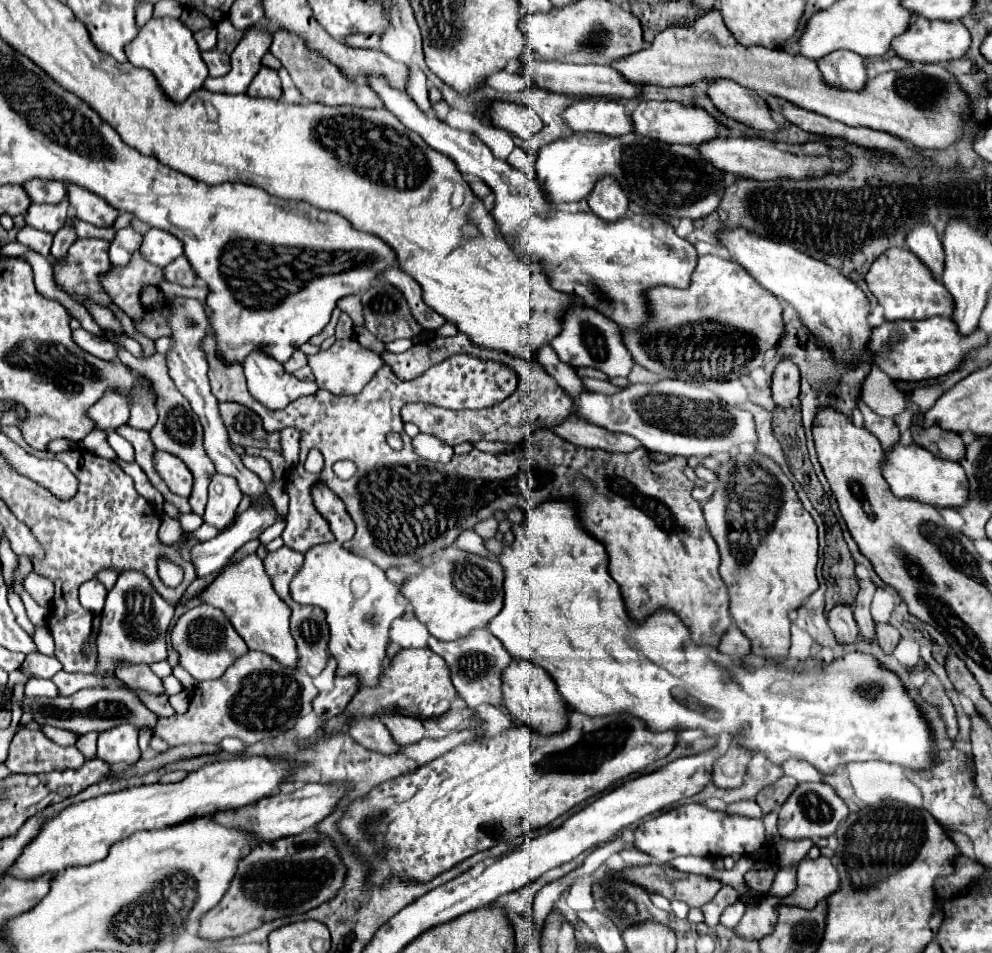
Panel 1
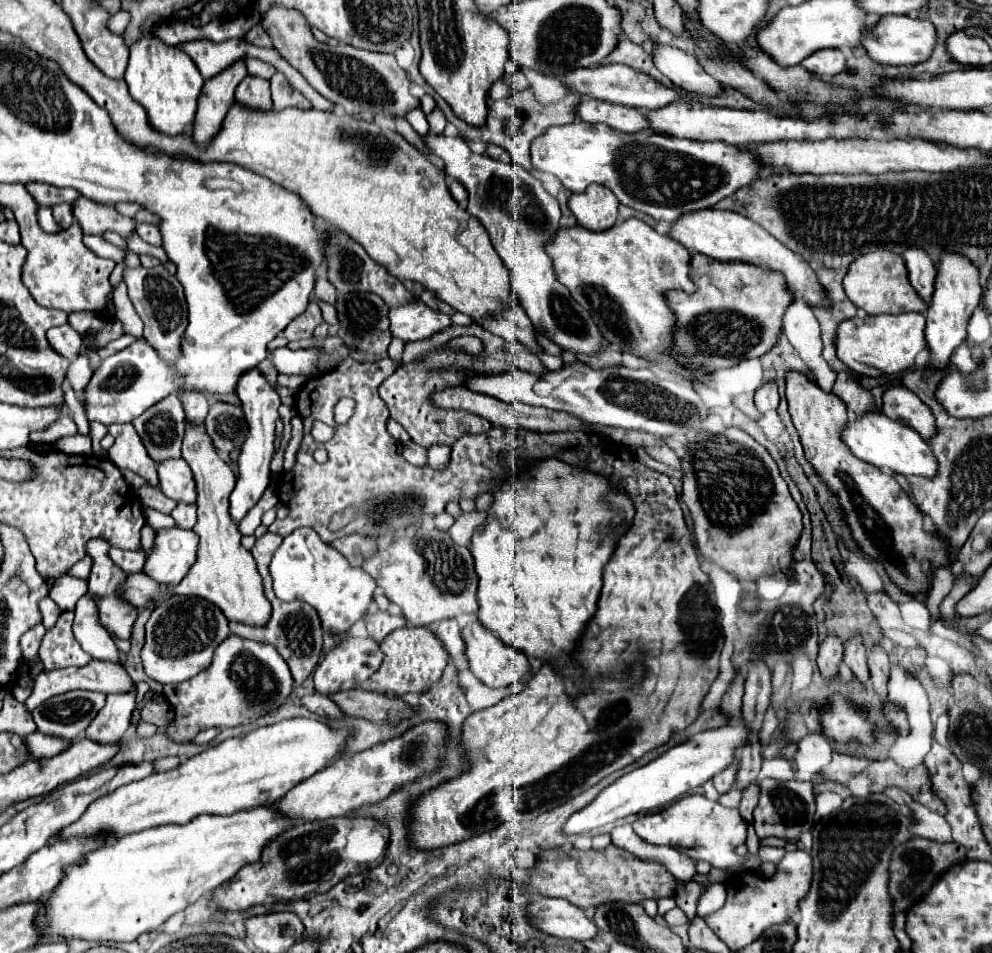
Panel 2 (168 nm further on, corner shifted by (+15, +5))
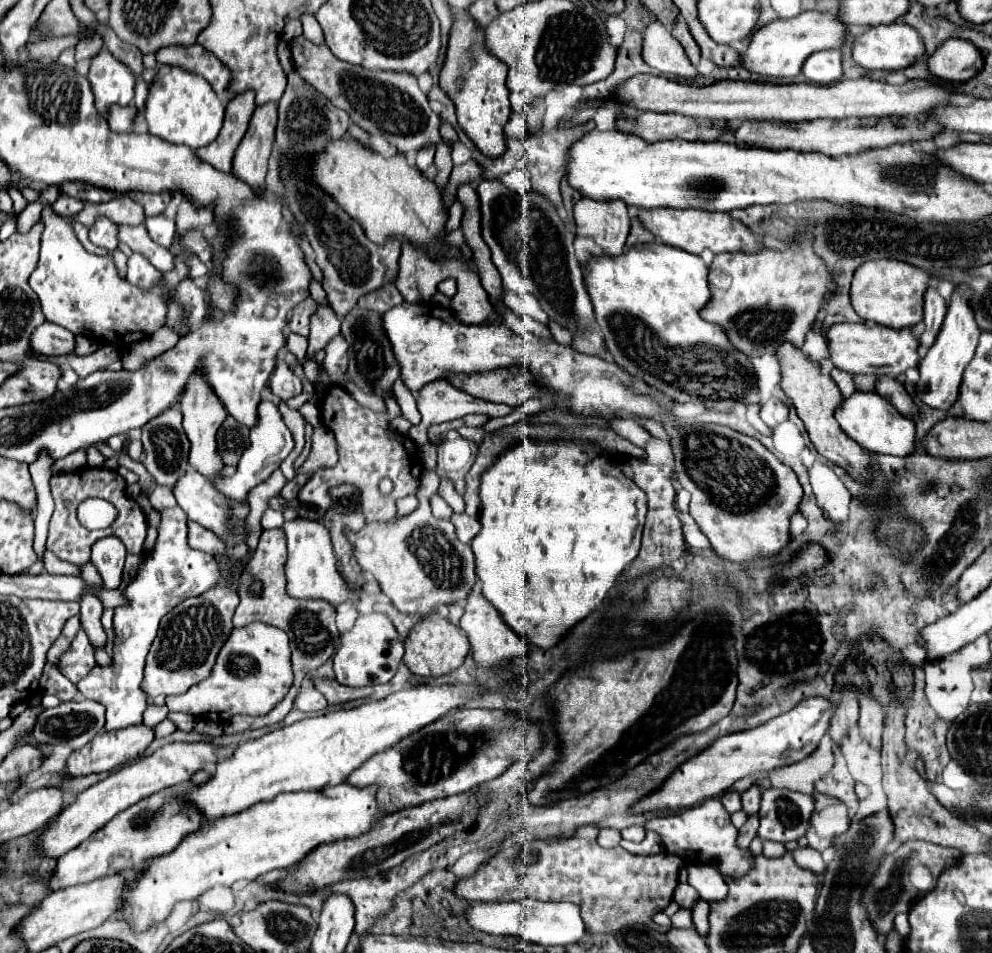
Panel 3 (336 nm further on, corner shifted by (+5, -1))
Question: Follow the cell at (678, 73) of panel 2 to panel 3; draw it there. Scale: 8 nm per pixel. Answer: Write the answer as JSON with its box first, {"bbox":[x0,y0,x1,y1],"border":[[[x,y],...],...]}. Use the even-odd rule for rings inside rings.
{"bbox":[643,21,701,81],"border":[[[653,21],[643,33],[643,59],[647,65],[667,75],[685,77],[689,81],[701,75],[697,67],[691,65],[687,53],[683,53],[679,41],[659,21]]]}

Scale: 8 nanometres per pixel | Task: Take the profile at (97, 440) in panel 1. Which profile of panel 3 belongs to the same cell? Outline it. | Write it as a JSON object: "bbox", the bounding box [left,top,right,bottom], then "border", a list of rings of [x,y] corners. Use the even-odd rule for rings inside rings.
{"bbox":[53,449,87,473],"border":[[[87,449],[83,451],[75,451],[73,455],[69,453],[67,457],[59,459],[55,465],[53,465],[53,473],[71,473],[71,471],[79,471],[87,467]]]}

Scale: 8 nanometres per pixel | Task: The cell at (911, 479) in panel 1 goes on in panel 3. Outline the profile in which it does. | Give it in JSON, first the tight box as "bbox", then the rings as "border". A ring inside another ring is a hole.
{"bbox":[835,391,915,457],"border":[[[857,391],[837,409],[835,419],[843,433],[857,441],[869,453],[883,453],[893,457],[909,457],[915,451],[915,423],[897,413],[895,407],[887,405],[883,397],[877,393],[861,393]]]}

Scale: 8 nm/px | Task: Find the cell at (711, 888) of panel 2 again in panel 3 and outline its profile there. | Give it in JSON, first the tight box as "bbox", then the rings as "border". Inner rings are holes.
{"bbox":[687,863,727,903],"border":[[[691,863],[687,865],[689,873],[689,883],[699,891],[699,897],[707,903],[711,901],[723,901],[727,897],[727,881],[725,877],[717,871],[717,867],[709,863]]]}

